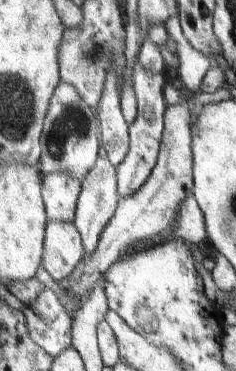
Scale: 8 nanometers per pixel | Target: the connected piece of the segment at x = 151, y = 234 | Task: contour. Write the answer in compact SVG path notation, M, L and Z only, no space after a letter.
M179 80L175 82L183 91L184 102L176 106L167 106L165 115L165 130L158 163L144 187L136 194L121 198L116 214L100 238L98 248L87 254L68 280L61 282L72 296L78 296L83 302L88 298L97 284L104 278L110 266L123 254L140 249L148 243L154 243L166 235L174 226L180 206L190 196L195 196L193 187L193 130L192 112L188 100L192 93Z

